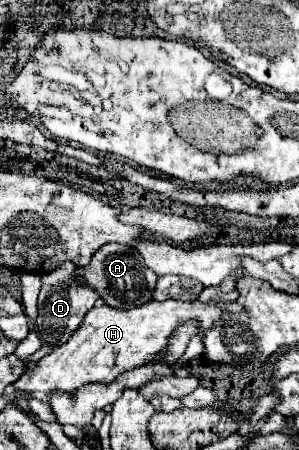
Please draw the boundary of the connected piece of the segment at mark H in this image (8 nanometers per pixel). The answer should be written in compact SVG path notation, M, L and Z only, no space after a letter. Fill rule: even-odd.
M151 300L147 302L147 306L137 306L133 310L115 310L107 304L97 304L65 344L57 346L49 356L41 358L33 372L25 372L19 378L19 388L25 390L31 398L39 398L43 404L51 406L49 396L53 394L73 396L85 384L107 386L107 382L113 382L119 374L155 360L155 356L161 350L165 350L169 334L181 320L189 318L199 320L199 336L203 336L213 326L213 322L221 318L223 312L239 312L239 310L241 306L237 302L203 304L199 300L195 302Z

